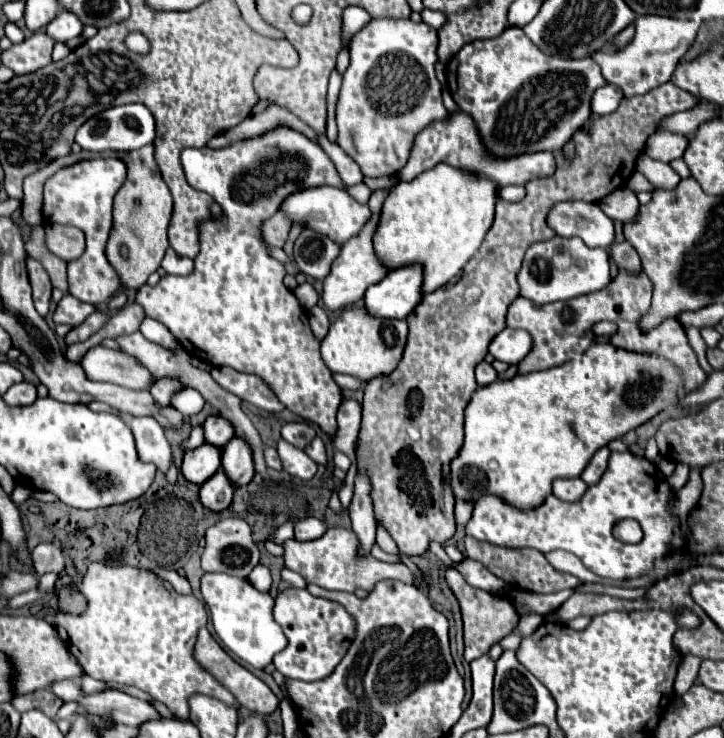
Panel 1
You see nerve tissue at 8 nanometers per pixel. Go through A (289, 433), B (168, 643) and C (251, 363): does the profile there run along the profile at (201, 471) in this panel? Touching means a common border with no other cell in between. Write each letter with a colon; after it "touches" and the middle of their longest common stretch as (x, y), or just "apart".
A: apart
B: apart
C: apart

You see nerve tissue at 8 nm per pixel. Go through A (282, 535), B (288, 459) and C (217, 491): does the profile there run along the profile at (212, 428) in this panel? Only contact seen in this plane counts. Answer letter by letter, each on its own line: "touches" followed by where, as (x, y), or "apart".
A: apart
B: apart
C: apart

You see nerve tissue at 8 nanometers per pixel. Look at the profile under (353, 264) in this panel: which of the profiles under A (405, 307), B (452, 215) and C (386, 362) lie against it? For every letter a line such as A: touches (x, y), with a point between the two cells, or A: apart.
A: touches (374, 283)
B: touches (374, 233)
C: touches (347, 306)

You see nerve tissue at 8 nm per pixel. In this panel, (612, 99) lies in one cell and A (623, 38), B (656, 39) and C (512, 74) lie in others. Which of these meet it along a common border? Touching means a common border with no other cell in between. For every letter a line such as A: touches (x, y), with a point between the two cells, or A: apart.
A: apart
B: touches (617, 87)
C: touches (592, 97)

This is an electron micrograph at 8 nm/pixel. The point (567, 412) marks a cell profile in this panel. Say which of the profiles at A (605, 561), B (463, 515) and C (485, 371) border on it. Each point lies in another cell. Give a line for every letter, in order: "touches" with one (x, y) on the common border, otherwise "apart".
A: touches (511, 503)
B: touches (466, 500)
C: touches (490, 383)

